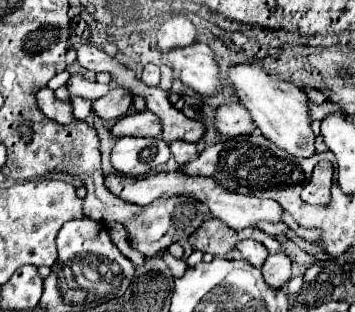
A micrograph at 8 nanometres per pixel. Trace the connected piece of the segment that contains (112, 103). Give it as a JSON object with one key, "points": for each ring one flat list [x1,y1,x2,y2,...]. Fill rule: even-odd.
{"points":[[114,87,110,89,110,93,98,97,92,101,92,111,100,117,100,119,106,119,106,121,114,121,114,119,120,119,128,113,132,105,132,97,126,89,122,87]]}

